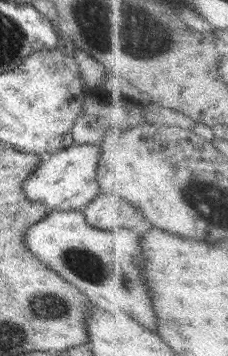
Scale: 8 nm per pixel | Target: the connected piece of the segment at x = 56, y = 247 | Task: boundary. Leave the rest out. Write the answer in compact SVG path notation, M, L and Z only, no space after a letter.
M50 210L41 221L29 226L25 232L24 242L40 262L49 266L50 270L59 274L72 287L76 287L94 306L100 306L102 310L126 312L135 320L140 320L150 330L158 330L158 318L156 318L156 310L152 304L154 294L150 294L152 287L142 272L142 268L144 268L143 233L144 229L142 228L100 230L85 221L82 210Z

